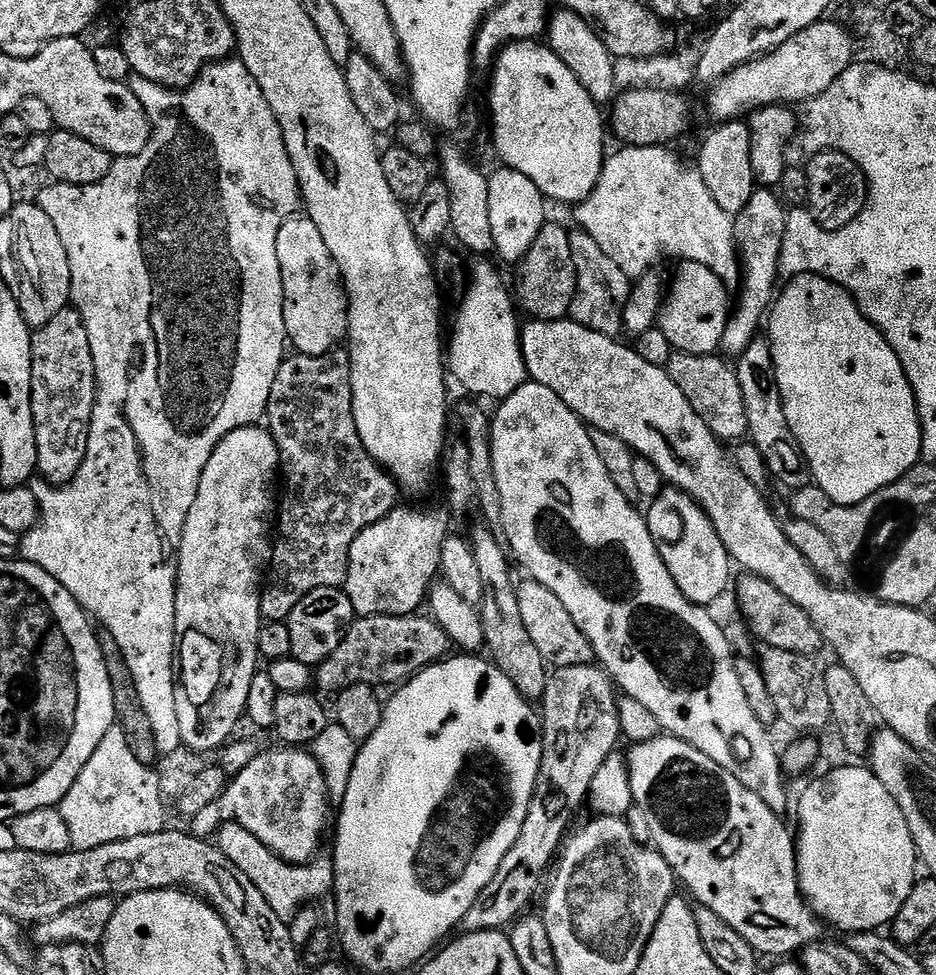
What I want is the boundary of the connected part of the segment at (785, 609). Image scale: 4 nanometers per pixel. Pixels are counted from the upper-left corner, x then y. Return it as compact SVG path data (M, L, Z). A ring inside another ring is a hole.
M744 574L735 581L736 600L740 603L740 612L748 619L752 632L761 640L761 645L778 650L790 650L790 654L802 654L815 657L819 648L825 647L824 640L820 637L818 626L810 622L806 610L802 606L794 606L782 590L776 589L766 578L758 578L751 574Z

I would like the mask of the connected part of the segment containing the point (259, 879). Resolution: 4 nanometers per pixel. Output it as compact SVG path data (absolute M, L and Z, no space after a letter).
M223 824L218 833L218 846L258 890L262 890L262 898L270 902L270 906L280 916L291 918L300 908L311 905L314 900L320 900L324 895L333 891L336 883L336 870L331 859L324 854L317 855L310 864L288 864L285 860L279 860L271 850L262 846L250 830L242 830L237 824Z

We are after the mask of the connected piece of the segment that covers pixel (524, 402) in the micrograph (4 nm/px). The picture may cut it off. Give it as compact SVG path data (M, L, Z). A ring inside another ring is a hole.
M527 382L518 386L512 394L499 401L498 407L500 409L491 417L493 472L502 502L504 524L502 536L515 563L517 565L520 563L528 571L527 575L531 579L546 586L546 590L550 590L550 594L554 594L554 598L558 598L558 602L566 606L570 618L578 622L578 630L586 634L590 646L596 651L596 660L611 676L613 684L624 696L634 698L634 702L642 702L642 706L646 706L646 710L650 710L650 714L658 718L661 729L667 735L686 741L690 746L702 750L706 758L714 758L714 762L718 762L722 770L730 770L730 774L734 774L734 778L738 778L738 782L746 786L746 790L754 790L754 794L758 794L758 798L762 798L762 802L766 802L770 810L781 814L787 813L788 788L784 785L785 773L782 771L781 753L778 748L776 752L775 746L772 745L772 736L768 733L771 731L762 722L758 722L758 718L754 718L754 710L750 710L750 702L746 702L746 693L742 691L736 673L737 657L732 656L732 644L728 641L727 634L720 629L719 622L708 613L711 611L707 607L690 602L686 594L678 590L678 582L670 578L670 570L666 570L666 562L662 562L662 554L658 554L658 546L654 546L654 538L648 529L647 519L642 515L641 509L639 512L635 508L637 505L628 500L626 494L618 490L618 486L614 486L614 478L610 478L602 458L598 458L598 450L594 450L593 433L588 425L577 418L574 410L570 410L570 406L566 406L566 402L562 402L562 398L554 394L554 390L541 384Z

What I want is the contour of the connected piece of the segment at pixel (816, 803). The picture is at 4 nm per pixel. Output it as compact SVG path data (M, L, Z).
M871 767L836 768L833 772L826 773L821 780L814 781L801 794L800 832L798 828L798 843L796 846L796 873L800 876L800 893L807 900L808 907L816 913L825 925L833 924L834 927L841 928L844 934L874 932L883 929L883 924L884 927L891 925L892 921L896 919L898 910L902 910L902 902L906 902L906 898L910 898L910 890L915 886L918 879L916 868L918 869L918 857L914 846L914 838L910 834L910 826L906 826L906 814L902 814L898 802L894 802L894 798L890 798L890 790L886 790L886 786L882 786L882 782L878 782L878 778L872 773Z

